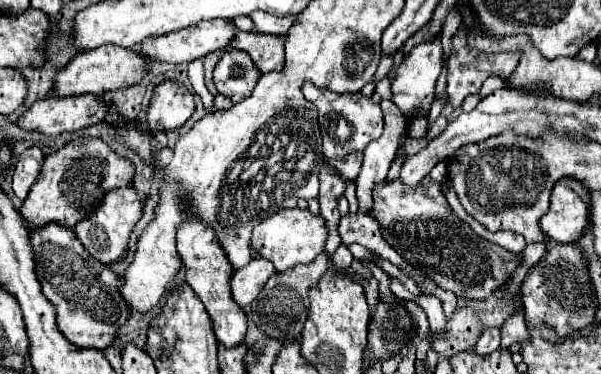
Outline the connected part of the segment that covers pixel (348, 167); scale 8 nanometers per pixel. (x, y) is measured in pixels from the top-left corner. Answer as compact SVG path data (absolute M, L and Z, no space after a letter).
M351 152L349 156L345 156L345 160L333 160L329 164L335 166L343 178L355 180L361 170L361 162L363 162L363 152Z

